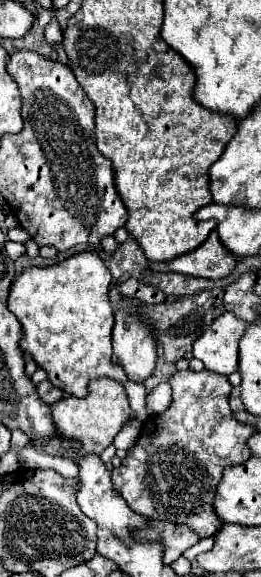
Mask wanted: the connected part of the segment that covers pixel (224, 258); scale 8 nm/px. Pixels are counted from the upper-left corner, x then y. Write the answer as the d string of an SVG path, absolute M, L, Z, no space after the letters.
M212 230L206 242L196 250L184 256L176 256L170 262L154 262L150 268L154 272L176 272L176 274L194 276L194 278L218 280L228 276L234 266L236 266L236 258L232 258L232 254L224 250L216 230Z

